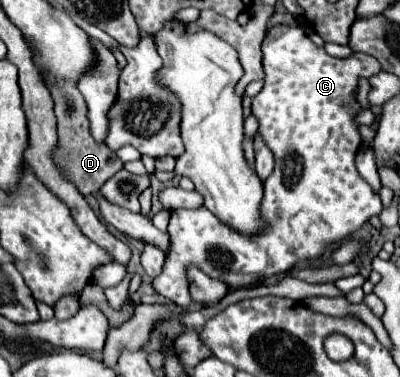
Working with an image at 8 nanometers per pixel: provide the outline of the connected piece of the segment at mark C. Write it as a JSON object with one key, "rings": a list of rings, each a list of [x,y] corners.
{"rings":[[[274,25],[268,29],[262,43],[262,65],[264,65],[264,87],[252,99],[252,113],[258,117],[258,131],[266,145],[274,153],[276,167],[264,181],[264,203],[262,213],[272,225],[268,231],[256,237],[242,237],[224,223],[220,223],[206,207],[202,209],[174,209],[168,225],[170,233],[170,255],[166,257],[162,275],[154,279],[154,289],[178,305],[190,303],[186,267],[196,265],[214,279],[222,279],[230,287],[244,287],[264,277],[292,269],[298,261],[312,261],[324,255],[330,243],[342,241],[360,229],[372,215],[382,211],[382,201],[374,195],[372,187],[360,177],[354,167],[354,157],[362,143],[358,123],[354,117],[362,111],[356,101],[356,87],[362,77],[372,77],[380,71],[380,63],[364,53],[354,53],[346,59],[332,57],[324,47],[316,47],[304,33],[302,27]]]}

